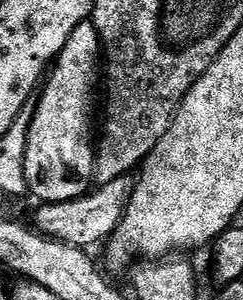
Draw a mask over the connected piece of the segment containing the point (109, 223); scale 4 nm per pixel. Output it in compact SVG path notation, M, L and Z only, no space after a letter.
M129 175L110 177L84 197L38 204L37 214L31 218L32 224L43 236L53 237L63 243L90 247L89 245L97 245L100 241L108 242L115 230L121 226L121 220L125 218L125 208L129 205L129 196L133 193L134 184L134 178Z

